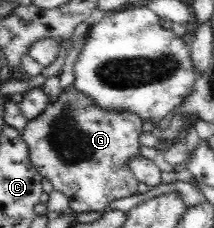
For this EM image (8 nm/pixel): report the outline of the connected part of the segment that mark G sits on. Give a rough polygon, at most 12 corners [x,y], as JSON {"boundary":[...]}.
{"boundary":[[73,82],[26,122],[31,168],[74,212],[136,193],[142,116]]}

